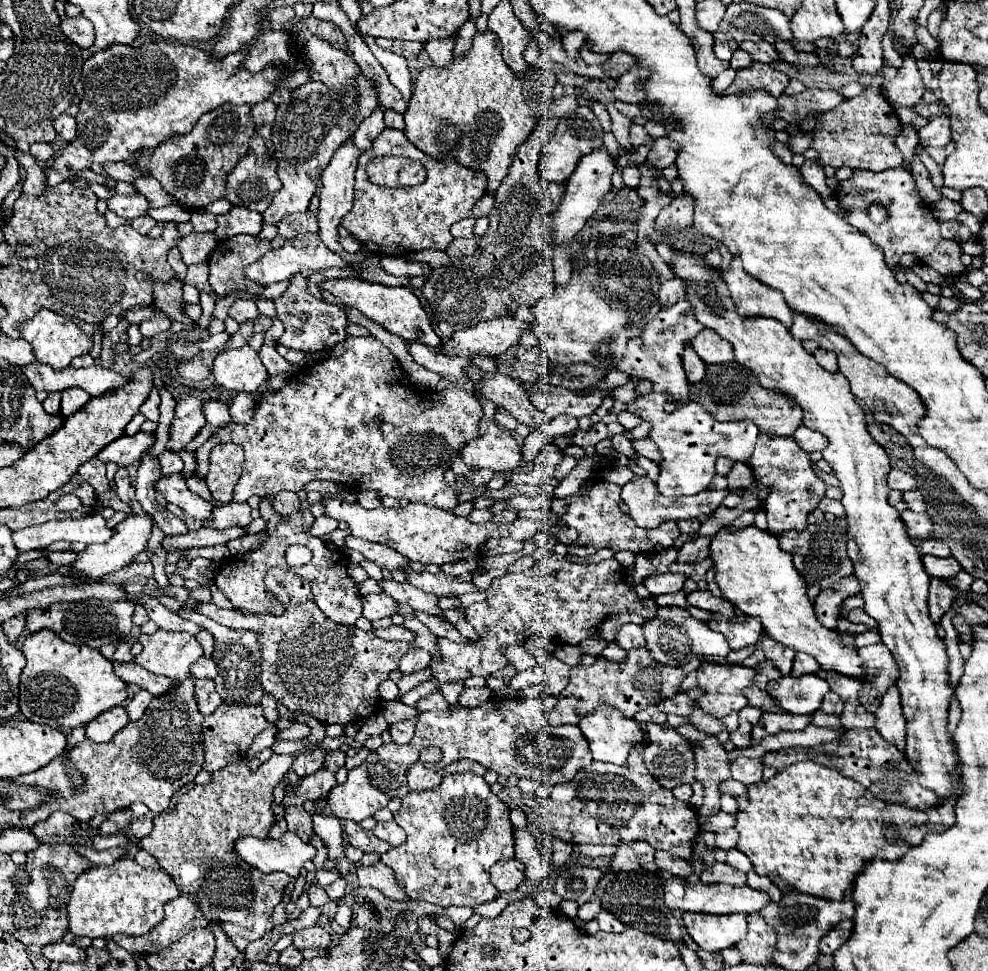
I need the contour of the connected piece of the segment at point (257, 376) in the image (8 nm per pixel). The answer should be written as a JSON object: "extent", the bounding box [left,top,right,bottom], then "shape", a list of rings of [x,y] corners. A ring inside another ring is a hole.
{"extent":[215,346,267,392],"shape":[[[251,346],[225,350],[215,358],[217,384],[233,392],[253,392],[267,380],[267,370]]]}

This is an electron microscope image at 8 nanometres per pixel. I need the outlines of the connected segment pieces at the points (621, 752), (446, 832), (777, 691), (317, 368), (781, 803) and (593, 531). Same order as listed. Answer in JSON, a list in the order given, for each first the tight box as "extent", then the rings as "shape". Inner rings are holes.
[{"extent":[579,706,645,766],"shape":[[[601,706],[597,714],[589,714],[579,724],[589,740],[593,760],[627,766],[627,756],[635,744],[643,744],[645,736],[637,720],[627,720],[617,710]]]},{"extent":[381,772,513,908],"shape":[[[471,772],[443,776],[441,784],[421,792],[409,792],[401,798],[401,808],[395,812],[395,822],[405,830],[407,842],[381,856],[393,872],[397,884],[409,898],[419,898],[441,908],[449,906],[477,906],[499,898],[497,888],[489,880],[489,868],[499,860],[513,858],[513,826],[509,820],[509,806],[501,802],[489,784]]]},{"extent":[767,676,829,714],"shape":[[[789,676],[777,678],[767,684],[767,694],[777,700],[777,706],[789,714],[813,714],[819,710],[825,692],[829,692],[829,684],[815,676]]]},{"extent":[195,336,483,510],"shape":[[[365,336],[365,338],[347,338],[347,352],[343,356],[327,356],[323,360],[317,360],[317,362],[311,362],[307,366],[303,366],[297,374],[293,374],[287,384],[277,390],[277,392],[267,392],[263,394],[259,400],[257,400],[257,410],[253,414],[253,420],[249,424],[227,424],[223,426],[215,436],[211,436],[201,448],[197,448],[195,456],[197,456],[197,476],[205,478],[209,469],[209,452],[213,446],[217,446],[219,442],[229,442],[233,440],[235,444],[243,446],[245,450],[245,468],[239,476],[239,482],[233,490],[233,500],[231,502],[247,502],[251,496],[275,496],[277,492],[281,490],[293,490],[293,492],[299,492],[303,490],[303,486],[311,480],[331,480],[331,482],[337,482],[337,484],[343,484],[343,486],[349,486],[351,492],[359,494],[359,492],[377,492],[379,496],[393,496],[397,500],[405,498],[409,502],[421,502],[421,504],[427,504],[427,506],[441,506],[445,510],[455,510],[455,506],[459,504],[459,496],[457,492],[445,482],[445,470],[451,468],[453,464],[453,452],[461,456],[461,450],[467,442],[471,442],[473,438],[477,438],[481,434],[479,430],[479,422],[483,418],[483,406],[479,404],[477,396],[467,392],[465,388],[461,386],[455,386],[455,388],[445,388],[445,390],[435,390],[435,392],[429,392],[429,394],[421,394],[407,378],[407,374],[403,372],[399,360],[395,358],[395,354],[385,348],[379,340],[375,340],[373,336]]]},{"extent":[737,760,928,902],"shape":[[[813,760],[795,762],[769,780],[749,784],[747,796],[739,796],[737,804],[737,850],[751,860],[759,876],[781,874],[799,892],[837,902],[871,858],[901,858],[909,848],[903,840],[909,828],[928,821],[925,811],[881,802],[853,778]],[[895,842],[899,842],[895,850],[885,848]]]},{"extent":[553,484,681,556],"shape":[[[593,484],[587,496],[575,494],[575,496],[553,502],[553,512],[567,526],[579,532],[579,540],[573,546],[569,546],[569,554],[591,556],[595,550],[601,550],[601,548],[609,548],[613,552],[631,550],[631,552],[647,554],[647,552],[667,550],[675,544],[675,540],[681,536],[677,522],[663,522],[659,528],[651,528],[651,530],[635,526],[635,522],[629,516],[625,516],[617,506],[619,492],[621,492],[621,486],[615,486],[615,484]]]}]

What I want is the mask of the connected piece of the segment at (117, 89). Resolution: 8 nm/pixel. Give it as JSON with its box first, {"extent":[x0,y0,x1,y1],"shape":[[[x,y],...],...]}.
{"extent":[47,42,285,186],"shape":[[[177,42],[115,46],[113,50],[97,52],[85,60],[75,86],[81,98],[77,138],[55,158],[53,170],[47,170],[47,186],[57,186],[77,172],[91,168],[91,164],[123,162],[139,150],[161,144],[171,134],[185,134],[193,130],[205,112],[225,102],[251,106],[265,102],[285,68],[267,66],[263,72],[251,74],[239,68],[243,60],[245,50],[217,60],[195,44]]]}

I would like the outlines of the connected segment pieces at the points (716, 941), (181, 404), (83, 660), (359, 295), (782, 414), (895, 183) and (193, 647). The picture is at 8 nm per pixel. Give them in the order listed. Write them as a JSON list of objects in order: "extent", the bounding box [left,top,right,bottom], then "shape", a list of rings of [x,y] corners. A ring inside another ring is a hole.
[{"extent":[683,912,747,952],"shape":[[[683,912],[683,924],[693,942],[707,952],[719,952],[737,944],[747,934],[745,914],[709,916],[697,912]]]},{"extent":[167,396,205,452],"shape":[[[195,396],[181,398],[175,406],[175,418],[169,426],[167,450],[181,452],[183,446],[191,442],[203,426],[205,426],[205,416],[201,412],[201,400]]]},{"extent":[19,630,129,730],"shape":[[[51,630],[29,634],[21,650],[27,658],[27,666],[21,674],[19,708],[29,722],[73,730],[85,726],[105,710],[121,706],[129,698],[127,684],[115,676],[111,660],[99,650],[67,644]]]},{"extent":[321,278,441,348],"shape":[[[339,278],[339,280],[327,280],[321,284],[325,290],[329,290],[331,294],[335,294],[341,302],[345,302],[347,306],[357,308],[361,314],[365,314],[367,318],[371,318],[373,322],[377,322],[379,326],[383,326],[385,330],[389,330],[391,334],[401,336],[403,340],[419,340],[425,342],[431,348],[441,346],[441,338],[433,332],[431,322],[419,302],[419,298],[405,286],[383,286],[383,284],[373,284],[373,282],[365,282],[365,280],[357,280],[357,278]]]},{"extent":[691,362,801,436],"shape":[[[727,362],[727,364],[717,364],[717,366],[707,366],[707,374],[699,384],[691,386],[691,402],[699,402],[713,414],[713,418],[727,422],[733,418],[745,418],[753,420],[761,432],[771,432],[779,436],[793,436],[797,426],[801,426],[801,408],[797,402],[787,396],[779,394],[775,390],[763,388],[745,366],[737,366],[737,362]]]},{"extent":[835,168,965,280],"shape":[[[893,168],[881,174],[869,174],[869,170],[853,170],[853,176],[849,180],[839,182],[835,196],[843,212],[847,212],[847,222],[885,250],[885,262],[891,268],[899,264],[899,258],[905,252],[913,252],[925,266],[935,268],[947,280],[955,280],[965,272],[965,264],[961,262],[961,244],[955,240],[945,240],[941,236],[939,222],[935,220],[931,206],[921,200],[915,180],[907,168]],[[873,204],[881,204],[889,212],[889,218],[883,224],[873,224],[869,220],[869,206]]]},{"extent":[135,630,203,682],"shape":[[[157,630],[151,636],[139,636],[139,642],[143,650],[135,656],[135,662],[153,674],[177,682],[189,678],[189,666],[203,656],[203,646],[187,632]]]}]

